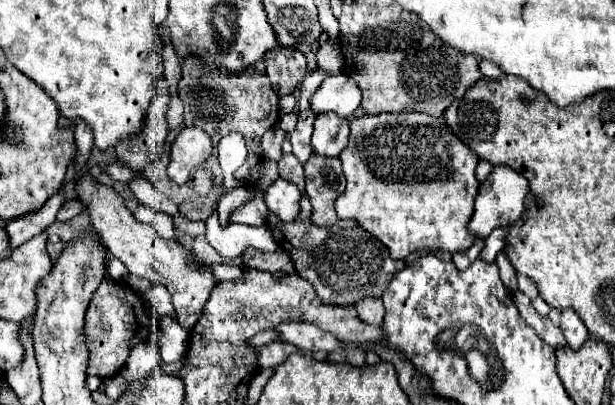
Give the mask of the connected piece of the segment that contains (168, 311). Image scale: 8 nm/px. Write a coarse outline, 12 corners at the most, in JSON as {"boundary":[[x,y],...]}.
{"boundary":[[152,286],[146,300],[160,316],[178,322],[166,286]]}

